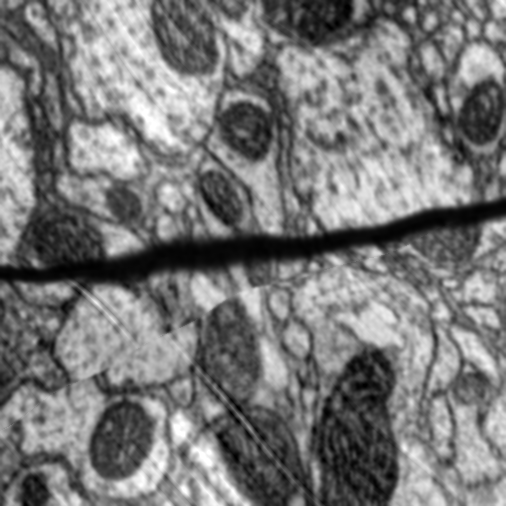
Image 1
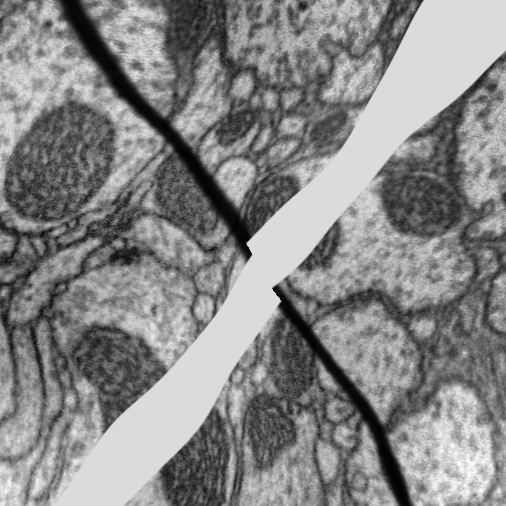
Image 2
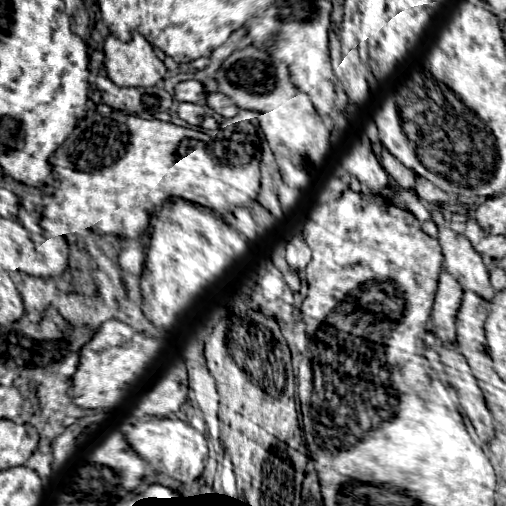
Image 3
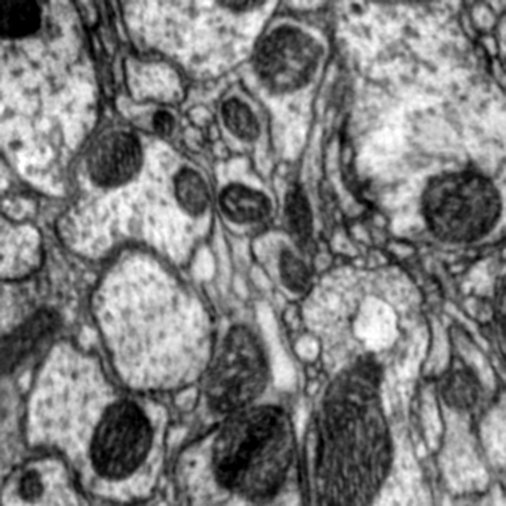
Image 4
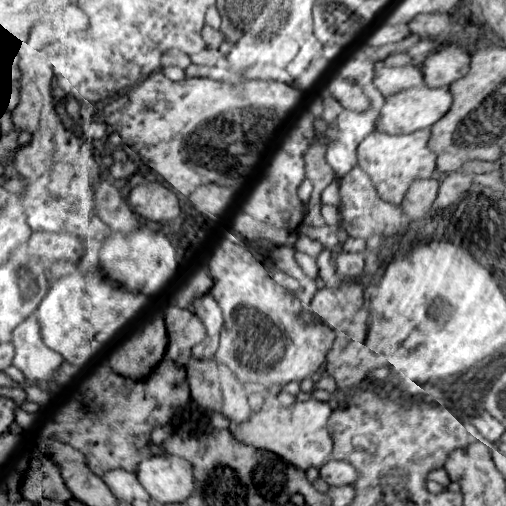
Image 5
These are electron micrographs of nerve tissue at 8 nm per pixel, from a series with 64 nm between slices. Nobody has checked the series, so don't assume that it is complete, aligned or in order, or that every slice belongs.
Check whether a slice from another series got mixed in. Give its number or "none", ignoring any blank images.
5

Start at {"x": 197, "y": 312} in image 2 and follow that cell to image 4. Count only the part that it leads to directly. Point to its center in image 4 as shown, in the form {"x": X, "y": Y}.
{"x": 309, "y": 348}

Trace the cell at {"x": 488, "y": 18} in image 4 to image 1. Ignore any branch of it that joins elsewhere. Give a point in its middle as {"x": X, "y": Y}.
{"x": 434, "y": 65}

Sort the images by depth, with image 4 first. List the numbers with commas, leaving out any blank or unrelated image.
4, 1, 3, 2

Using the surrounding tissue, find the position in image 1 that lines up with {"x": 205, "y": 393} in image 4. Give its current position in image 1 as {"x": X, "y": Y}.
{"x": 201, "y": 386}

